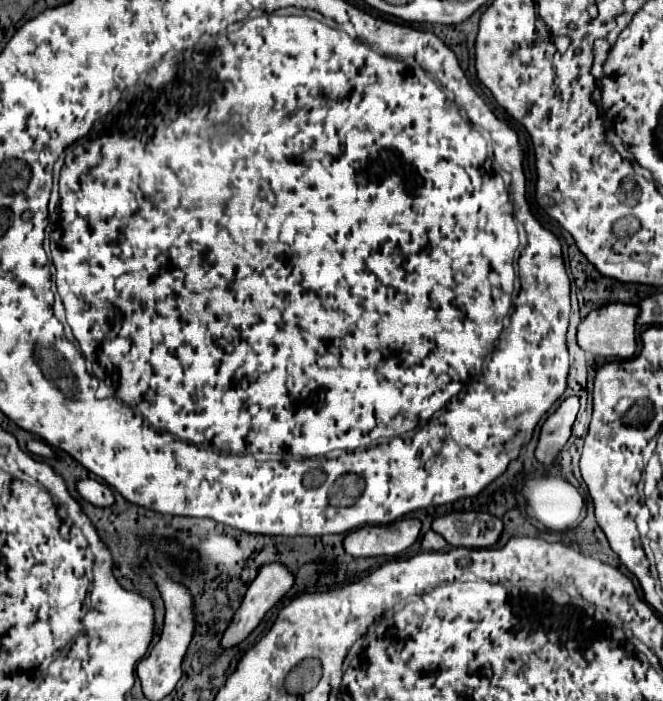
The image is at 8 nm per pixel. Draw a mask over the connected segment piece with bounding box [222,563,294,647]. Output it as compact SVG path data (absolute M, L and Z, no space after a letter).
M268 563L260 569L258 577L246 591L246 597L236 611L234 621L222 637L224 647L232 647L248 637L260 623L264 613L294 585L294 573L282 563Z

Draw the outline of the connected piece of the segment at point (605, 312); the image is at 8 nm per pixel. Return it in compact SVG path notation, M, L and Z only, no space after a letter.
M610 303L598 311L592 311L578 325L576 339L580 349L596 357L616 357L616 359L632 357L636 351L636 317L638 317L638 307L626 303Z

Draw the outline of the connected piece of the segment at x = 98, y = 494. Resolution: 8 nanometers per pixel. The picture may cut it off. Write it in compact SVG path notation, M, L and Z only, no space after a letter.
M84 479L78 481L78 491L80 495L90 501L92 505L100 505L100 507L110 507L114 503L114 495L110 491L108 485L96 481L96 479Z

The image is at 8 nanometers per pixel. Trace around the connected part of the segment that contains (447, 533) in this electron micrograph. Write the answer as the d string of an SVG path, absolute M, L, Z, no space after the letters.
M454 511L432 521L432 529L440 533L452 547L488 549L500 533L502 521L482 511Z

